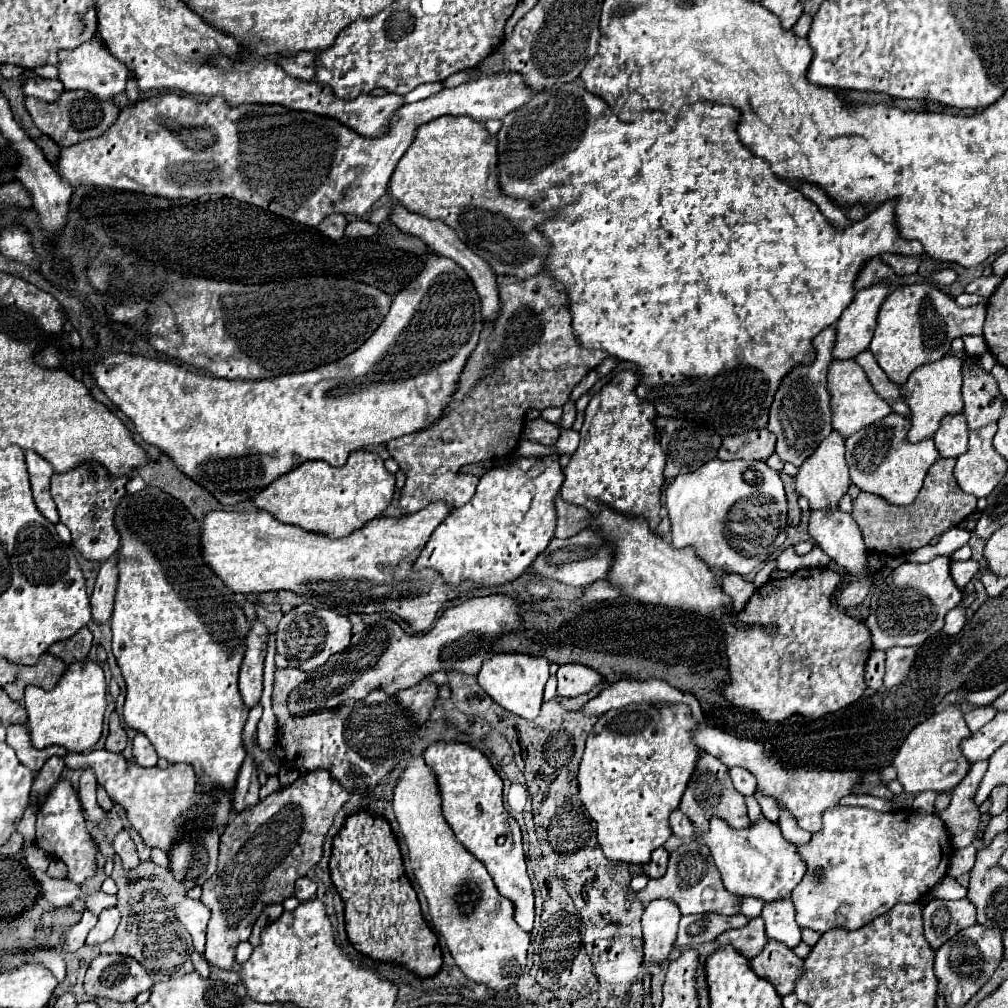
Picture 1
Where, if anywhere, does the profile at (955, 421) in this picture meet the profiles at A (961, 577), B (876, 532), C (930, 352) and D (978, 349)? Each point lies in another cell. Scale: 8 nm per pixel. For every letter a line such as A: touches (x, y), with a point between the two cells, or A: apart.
A: apart
B: touches (947, 457)
C: apart
D: apart

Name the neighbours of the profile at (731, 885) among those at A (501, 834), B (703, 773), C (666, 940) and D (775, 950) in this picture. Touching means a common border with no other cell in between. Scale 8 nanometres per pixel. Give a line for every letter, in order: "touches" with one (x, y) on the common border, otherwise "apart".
A: apart
B: touches (724, 822)
C: apart
D: apart

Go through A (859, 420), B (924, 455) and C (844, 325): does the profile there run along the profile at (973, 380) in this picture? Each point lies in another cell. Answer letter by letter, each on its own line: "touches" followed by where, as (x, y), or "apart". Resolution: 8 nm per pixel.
A: apart
B: apart
C: apart

